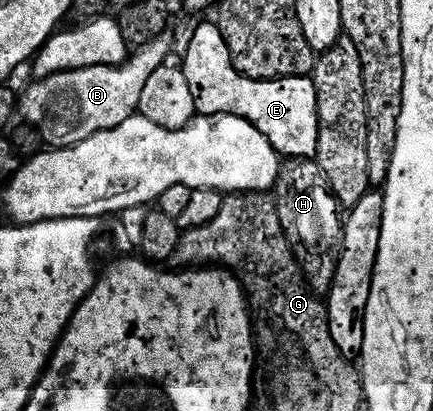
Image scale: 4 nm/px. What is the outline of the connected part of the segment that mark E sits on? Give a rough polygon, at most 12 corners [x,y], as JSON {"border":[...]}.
{"border":[[218,24],[199,25],[185,72],[195,108],[240,117],[287,159],[319,152],[311,77],[254,81]]}

